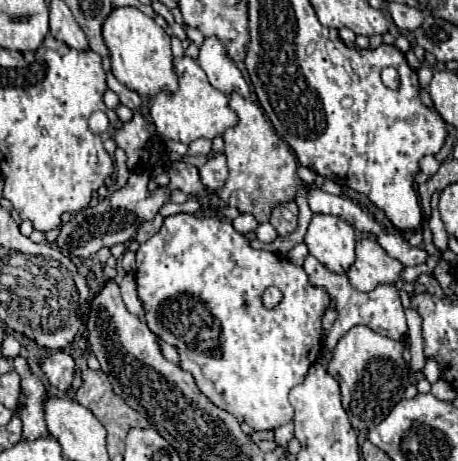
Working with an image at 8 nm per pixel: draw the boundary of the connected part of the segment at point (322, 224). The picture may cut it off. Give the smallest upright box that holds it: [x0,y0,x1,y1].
[305,215,355,273]

